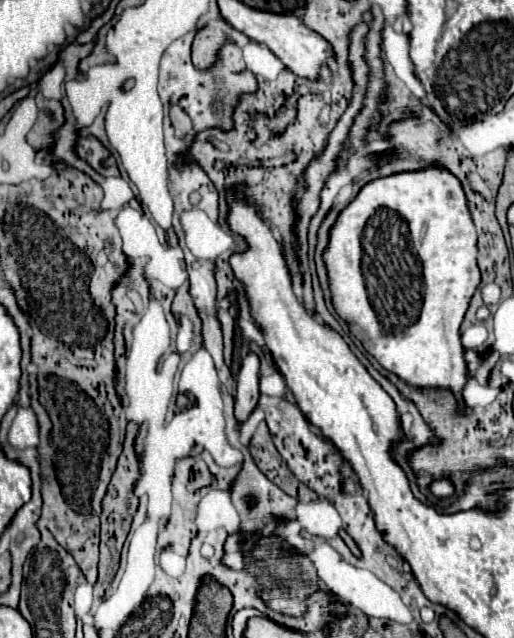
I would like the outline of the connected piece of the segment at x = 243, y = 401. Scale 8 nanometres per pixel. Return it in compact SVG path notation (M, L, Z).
M248 352L236 380L236 414L240 422L248 420L258 402L258 380L260 380L258 370L260 358L254 352Z

